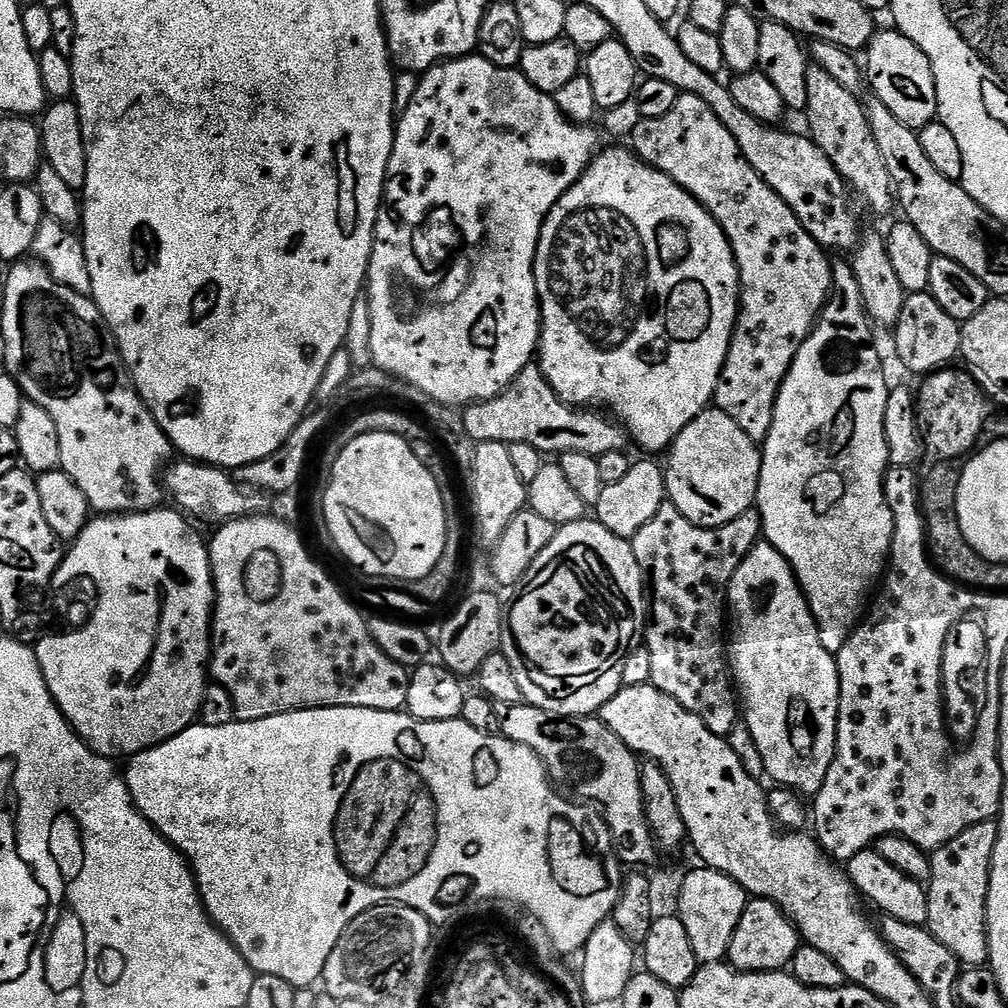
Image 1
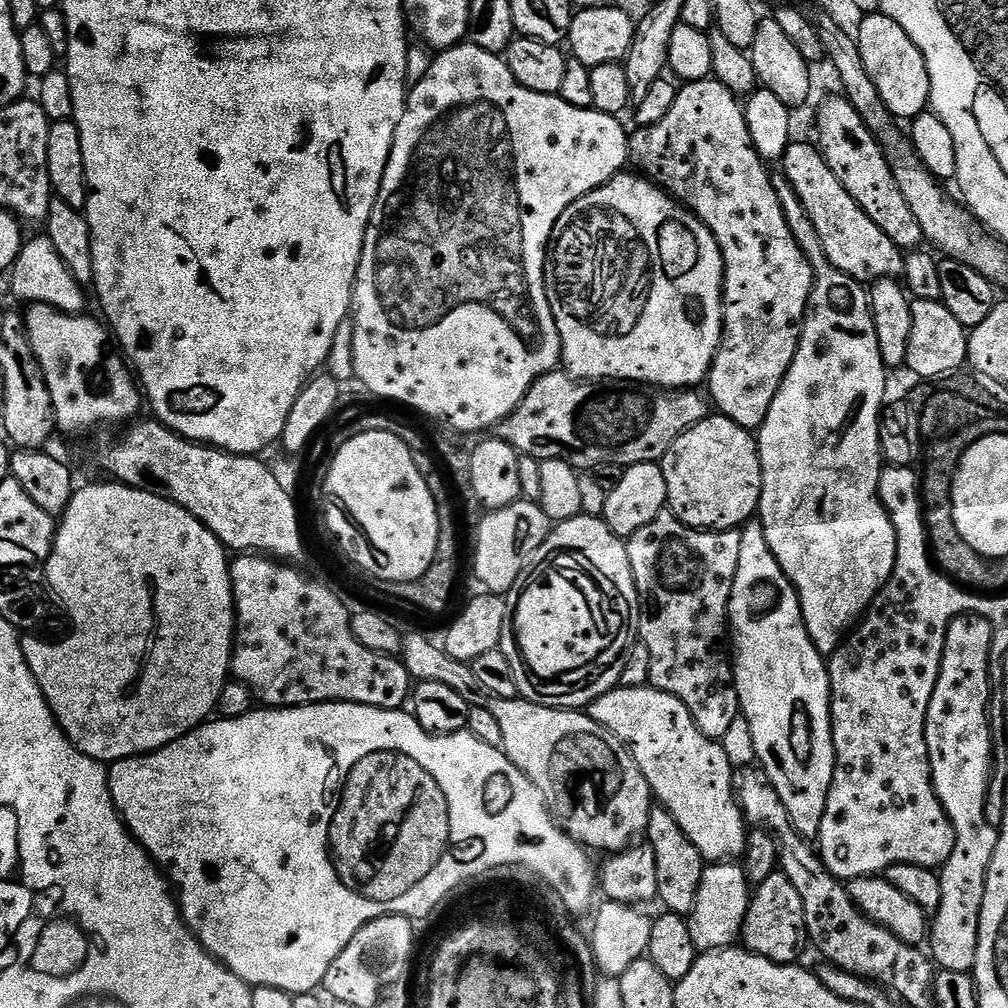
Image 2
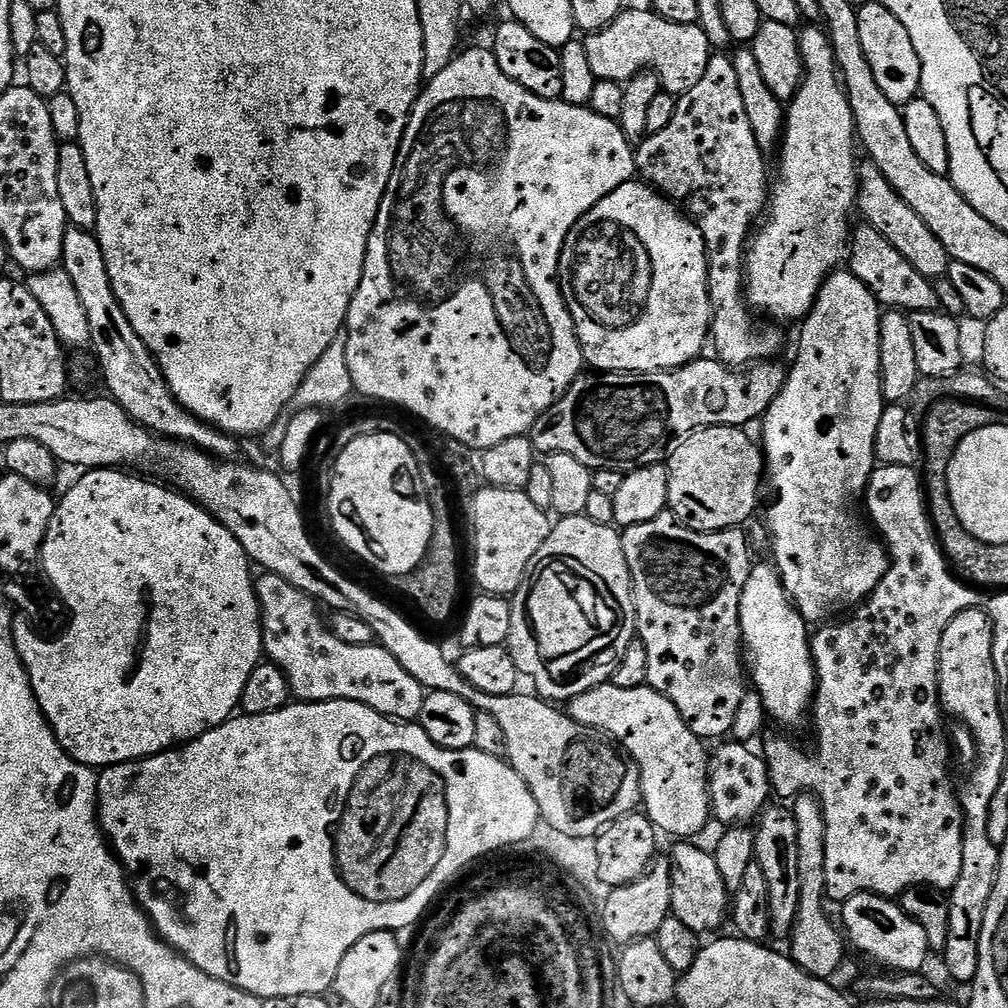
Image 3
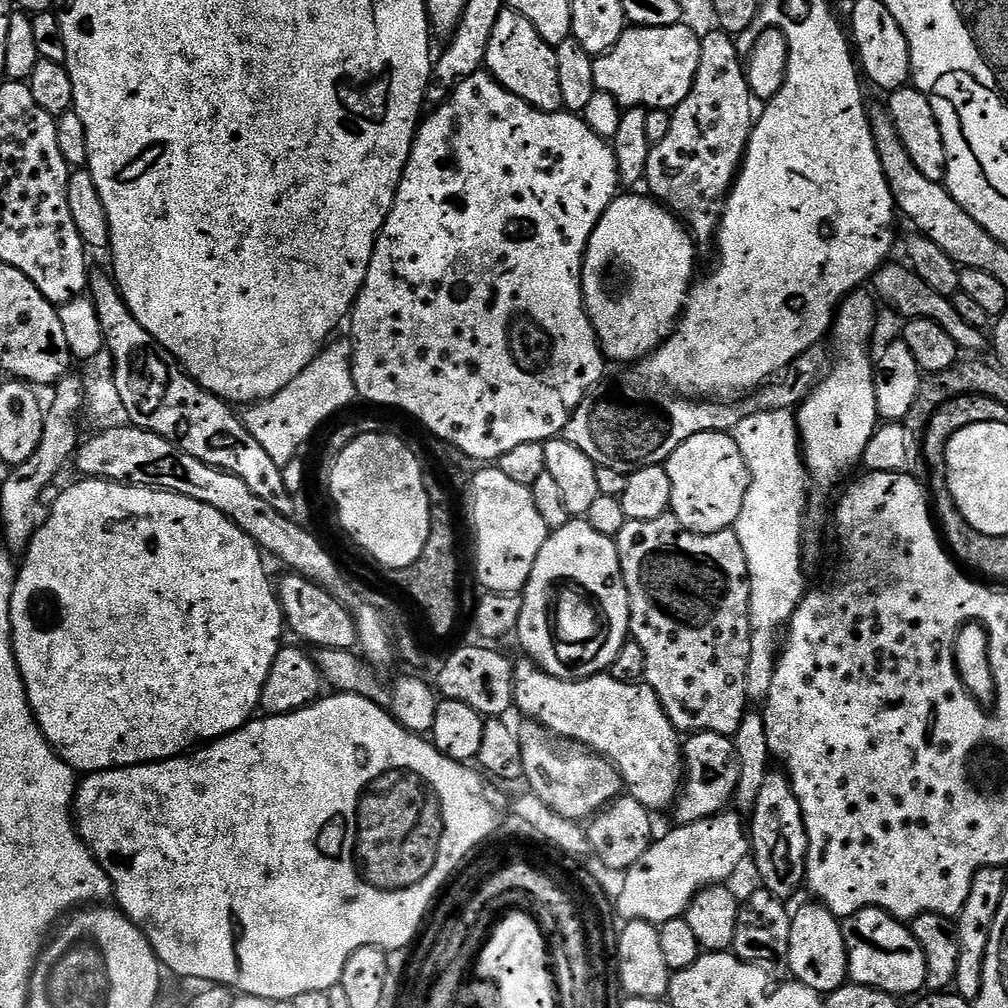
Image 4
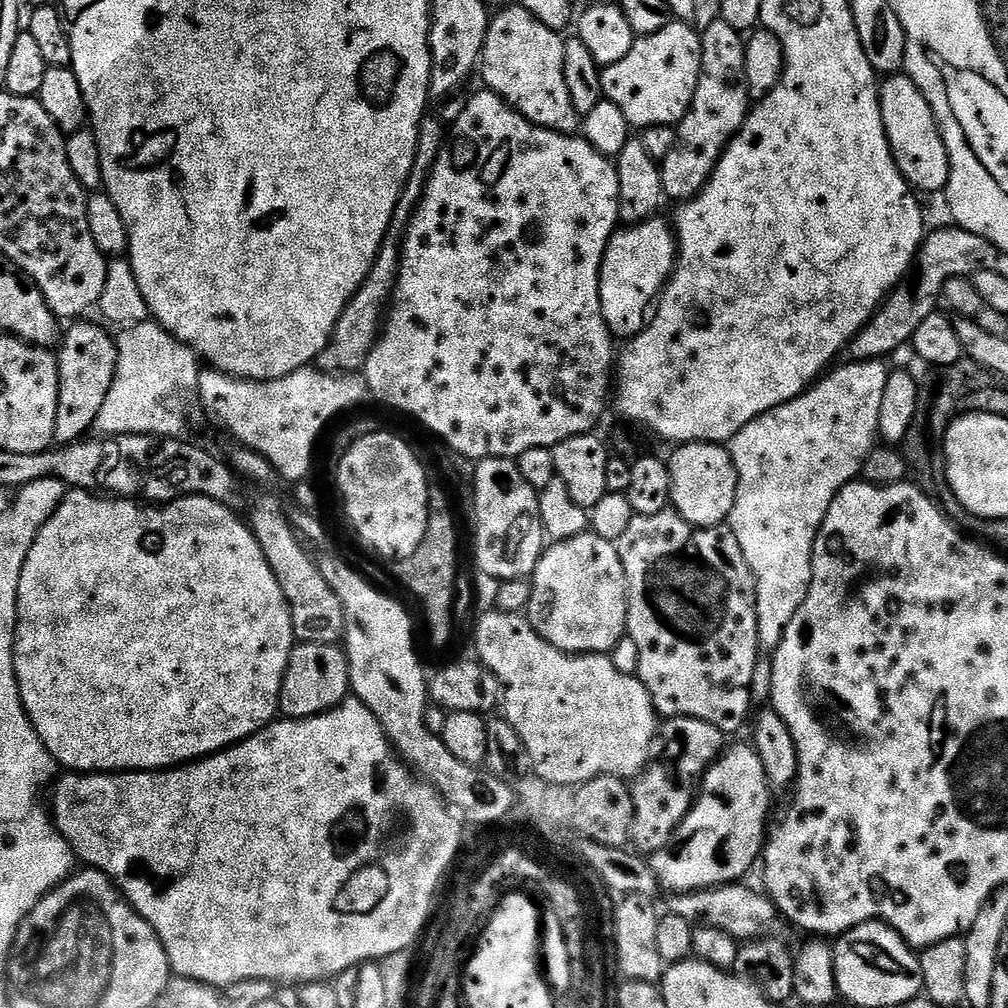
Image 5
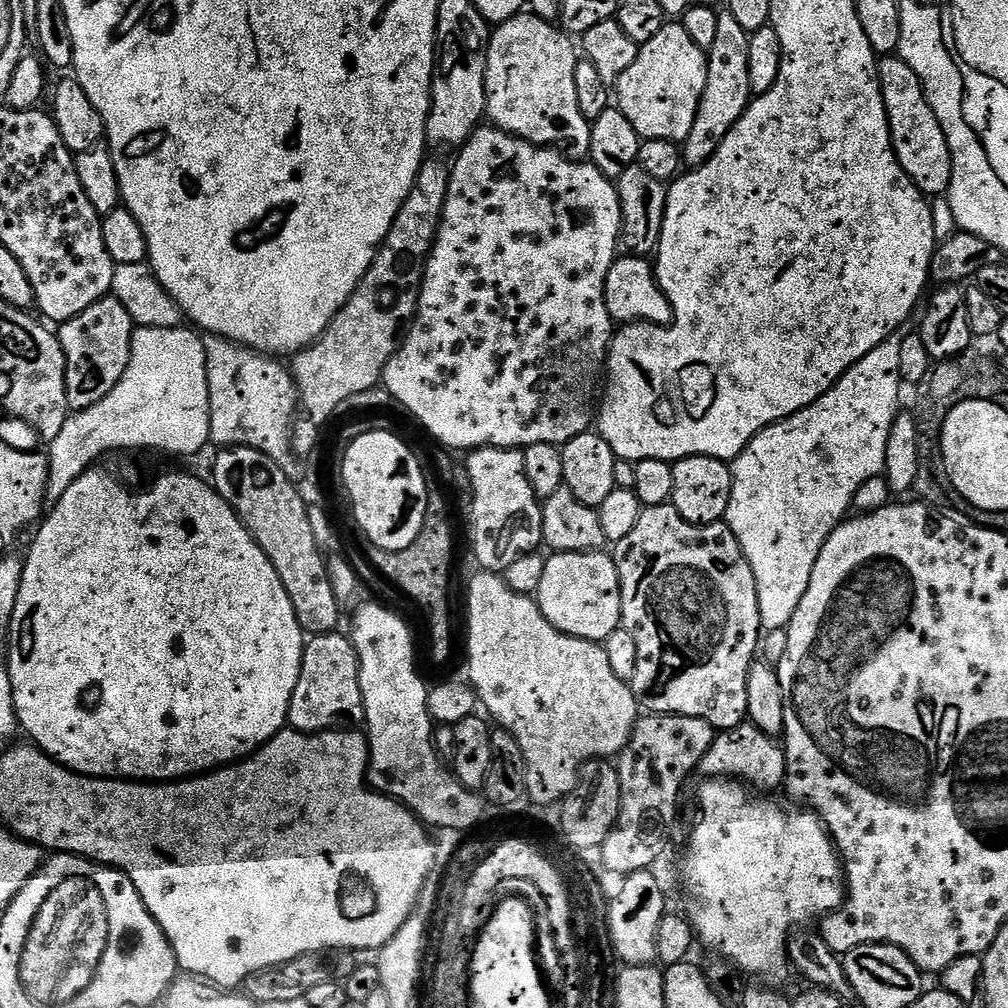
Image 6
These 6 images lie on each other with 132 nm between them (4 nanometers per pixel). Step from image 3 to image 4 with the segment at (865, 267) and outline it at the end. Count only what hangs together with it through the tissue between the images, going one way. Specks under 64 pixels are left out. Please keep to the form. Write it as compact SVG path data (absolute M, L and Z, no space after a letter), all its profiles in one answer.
M889 262L876 271L874 277L874 285L876 284L876 288L874 287L875 295L883 303L885 300L898 315L904 316L905 321L929 320L930 322L938 322L938 326L942 326L946 330L946 334L950 334L950 338L954 338L957 349L964 351L965 348L968 351L965 353L968 354L983 353L980 351L984 348L985 333L979 328L970 326L970 322L964 321L959 316L958 310L954 310L949 297L934 294L934 290L930 290L930 286L926 286L926 282L922 282L922 278L918 278L918 274L913 272L911 267L901 264Z

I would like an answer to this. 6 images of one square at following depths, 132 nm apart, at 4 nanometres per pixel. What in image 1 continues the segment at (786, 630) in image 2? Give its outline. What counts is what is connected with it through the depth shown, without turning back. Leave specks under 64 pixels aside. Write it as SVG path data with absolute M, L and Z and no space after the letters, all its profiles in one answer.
M757 542L746 554L746 558L738 566L734 578L728 584L728 594L726 604L729 609L736 611L736 633L731 633L730 647L726 655L730 661L730 671L735 687L738 689L738 700L742 705L742 720L748 726L748 733L758 746L758 754L762 754L762 762L767 779L773 785L789 788L805 798L815 798L818 790L822 790L822 782L826 782L826 774L834 762L836 753L836 723L838 722L838 710L840 709L840 675L836 665L836 657L826 650L820 641L820 631L816 629L816 620L808 608L808 600L800 590L800 583L796 580L796 575L792 573L792 567L788 565L787 558L770 543Z

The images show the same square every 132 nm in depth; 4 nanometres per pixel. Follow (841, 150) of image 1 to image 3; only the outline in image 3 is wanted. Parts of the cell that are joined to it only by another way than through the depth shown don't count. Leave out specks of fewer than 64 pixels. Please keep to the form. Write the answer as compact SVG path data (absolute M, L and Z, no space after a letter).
M870 162L861 163L858 179L858 212L859 215L864 215L863 223L878 230L878 234L882 234L882 238L886 238L886 242L890 242L890 246L894 246L894 250L898 250L898 254L902 254L902 258L906 258L906 262L910 262L910 266L918 270L918 274L933 282L947 277L950 263L948 251L944 249L942 242L938 242L938 238L934 238L934 230L930 230L930 226L926 226L926 222L922 222L922 218L918 218L918 214L914 214L914 210L910 210L906 202L902 202L894 186L890 186L890 182L882 178L882 170L878 170L878 166Z

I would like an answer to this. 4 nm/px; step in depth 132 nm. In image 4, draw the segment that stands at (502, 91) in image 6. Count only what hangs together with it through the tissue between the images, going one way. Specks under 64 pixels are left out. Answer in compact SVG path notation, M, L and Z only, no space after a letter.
M511 10L502 12L490 35L483 67L502 87L510 90L510 94L522 98L530 106L543 112L559 112L564 108L562 89L558 86L555 47L534 30L534 22L530 22L530 18L522 18L522 14Z

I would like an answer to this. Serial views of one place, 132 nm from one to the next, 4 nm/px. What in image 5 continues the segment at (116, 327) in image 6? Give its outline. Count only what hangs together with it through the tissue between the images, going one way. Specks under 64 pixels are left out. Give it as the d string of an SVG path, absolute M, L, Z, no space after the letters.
M72 322L67 325L58 344L60 352L58 351L56 356L60 389L58 414L54 418L54 434L55 443L60 446L77 443L95 429L98 410L102 410L102 402L106 402L106 394L110 394L118 362L113 333L108 333L107 327L104 329L96 324L80 323L84 322Z

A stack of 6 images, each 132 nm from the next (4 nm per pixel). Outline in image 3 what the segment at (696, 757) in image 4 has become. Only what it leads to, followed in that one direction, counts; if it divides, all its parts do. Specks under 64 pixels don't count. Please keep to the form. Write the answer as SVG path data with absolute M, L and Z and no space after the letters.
M724 743L719 745L721 748L716 753L711 753L708 762L708 798L712 805L712 816L720 819L724 826L748 826L764 811L769 803L768 796L773 795L768 764L759 751L751 752L747 743Z

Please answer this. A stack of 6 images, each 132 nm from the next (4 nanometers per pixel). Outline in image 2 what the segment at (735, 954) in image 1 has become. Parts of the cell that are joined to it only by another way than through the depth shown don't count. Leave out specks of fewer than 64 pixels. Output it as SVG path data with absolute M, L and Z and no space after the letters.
M772 872L764 882L755 885L739 939L748 951L775 964L796 964L799 956L809 951L810 941L802 898L784 872Z

